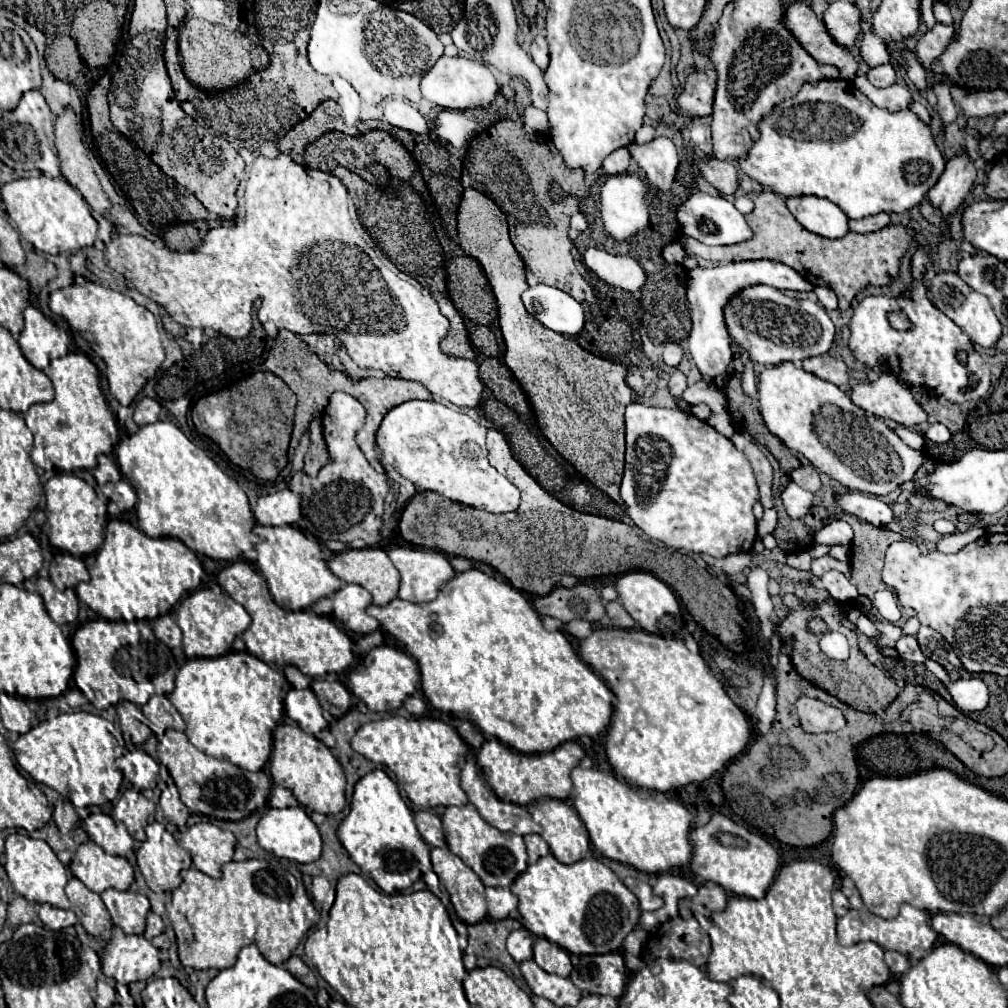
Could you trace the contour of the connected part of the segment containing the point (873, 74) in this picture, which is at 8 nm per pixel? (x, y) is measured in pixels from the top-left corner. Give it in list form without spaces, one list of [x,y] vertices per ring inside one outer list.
[[[881,65],[873,71],[867,73],[867,79],[875,85],[875,87],[889,87],[897,81],[897,71],[893,65]]]

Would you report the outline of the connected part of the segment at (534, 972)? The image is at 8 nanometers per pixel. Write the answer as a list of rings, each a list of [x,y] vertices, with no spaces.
[[[533,959],[521,963],[521,973],[523,973],[529,989],[537,997],[545,997],[551,1003],[555,1003],[557,1007],[577,1005],[577,1001],[581,999],[581,991],[577,991],[577,987],[573,987],[573,983],[569,983],[567,977],[545,975],[545,971],[541,971],[541,967],[537,967],[537,963],[533,963]]]

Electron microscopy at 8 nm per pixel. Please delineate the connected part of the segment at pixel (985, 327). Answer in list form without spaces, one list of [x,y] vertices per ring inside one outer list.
[[[953,271],[937,273],[931,281],[931,295],[933,295],[935,307],[941,309],[957,327],[961,327],[975,345],[979,345],[983,349],[993,347],[997,343],[997,339],[1003,335],[1003,327],[1001,327],[999,319],[995,317],[989,299],[985,295],[973,291],[957,273],[953,273]]]

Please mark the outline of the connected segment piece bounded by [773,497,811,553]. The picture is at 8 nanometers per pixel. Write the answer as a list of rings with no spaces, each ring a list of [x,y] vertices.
[[[779,497],[775,499],[775,507],[777,507],[777,513],[779,513],[779,523],[777,523],[777,529],[773,531],[775,539],[777,539],[777,545],[785,551],[785,553],[797,553],[797,551],[803,551],[801,547],[809,547],[811,541],[811,531],[807,527],[803,527],[803,521],[801,519],[791,519],[785,511],[783,511],[783,505],[779,503]]]

